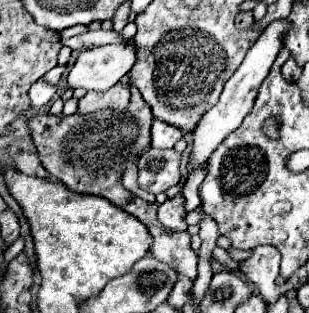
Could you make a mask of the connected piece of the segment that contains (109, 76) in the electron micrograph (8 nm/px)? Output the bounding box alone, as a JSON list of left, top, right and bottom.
[67,42,135,92]

